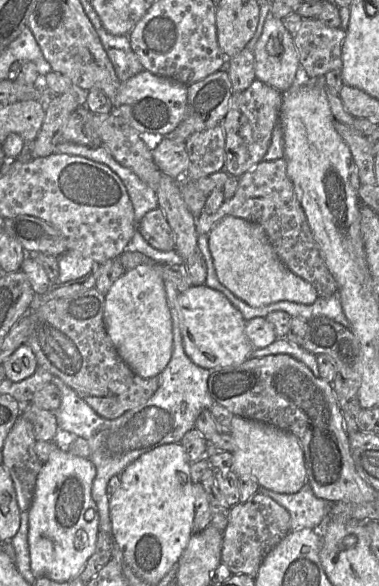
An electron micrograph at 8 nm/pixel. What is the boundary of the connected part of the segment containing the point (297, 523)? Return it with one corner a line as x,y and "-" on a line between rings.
307,483
294,494
281,494
261,487
257,492
270,497
289,512
290,531
320,530
333,506
333,503
317,498

